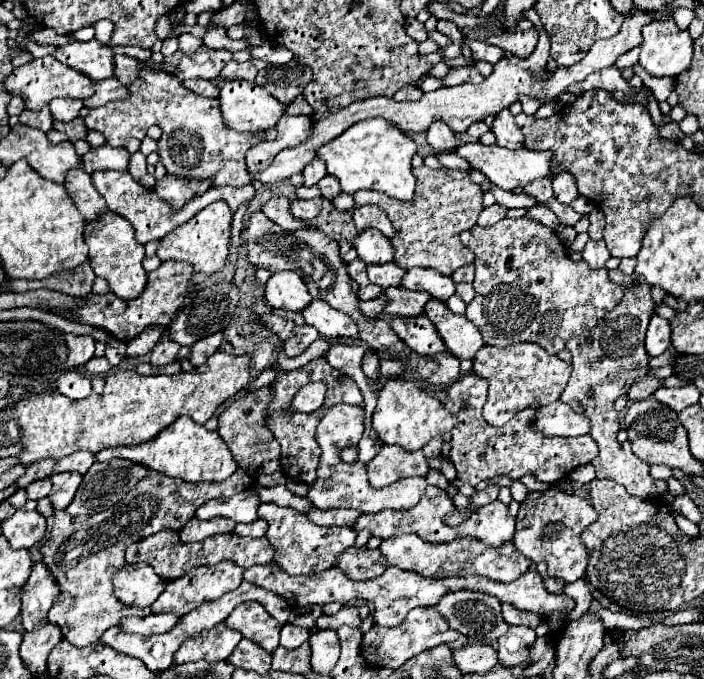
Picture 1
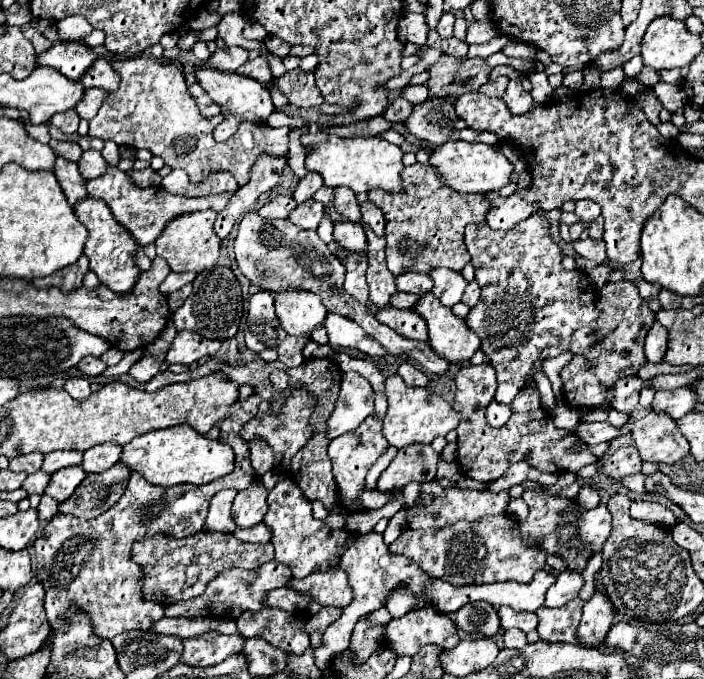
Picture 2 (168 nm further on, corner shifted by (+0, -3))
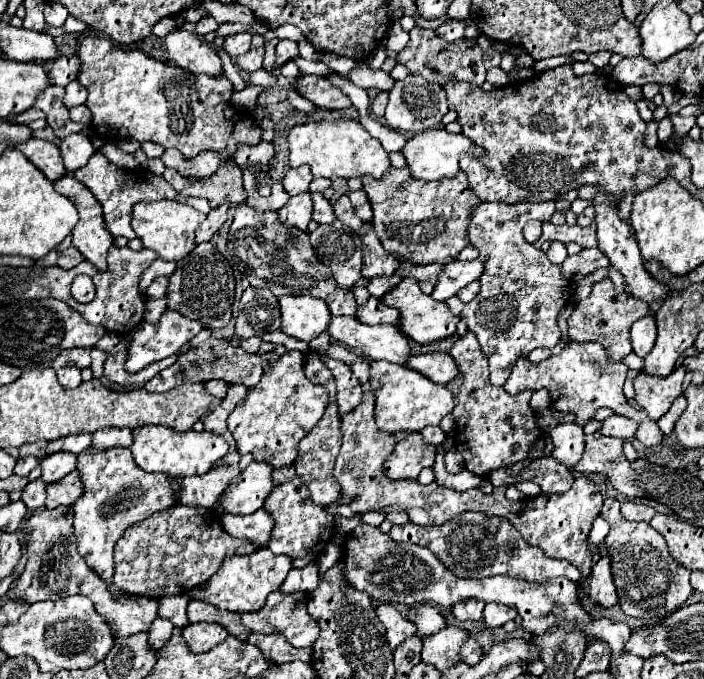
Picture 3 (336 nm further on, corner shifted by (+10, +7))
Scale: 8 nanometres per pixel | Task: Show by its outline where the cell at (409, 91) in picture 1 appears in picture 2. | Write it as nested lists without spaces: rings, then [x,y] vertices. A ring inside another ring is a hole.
[[[395,98],[383,112],[383,118],[387,118],[389,122],[397,124],[397,122],[405,122],[407,120],[407,114],[411,112],[411,104],[405,100],[405,98]]]

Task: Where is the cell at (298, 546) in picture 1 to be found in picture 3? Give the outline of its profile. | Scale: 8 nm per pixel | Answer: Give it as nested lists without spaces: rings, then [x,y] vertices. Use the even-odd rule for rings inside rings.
[[[293,466],[275,468],[271,472],[271,480],[273,480],[273,490],[267,496],[263,510],[273,516],[275,526],[273,526],[271,540],[269,540],[267,548],[275,554],[289,556],[293,562],[293,568],[305,568],[307,564],[315,562],[321,556],[323,548],[335,536],[333,516],[327,514],[323,506],[311,504],[307,488],[301,484],[301,478],[293,472]]]

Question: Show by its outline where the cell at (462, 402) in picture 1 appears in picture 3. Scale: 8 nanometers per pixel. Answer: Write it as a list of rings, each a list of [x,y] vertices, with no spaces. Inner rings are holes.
[[[467,332],[465,338],[459,338],[453,344],[449,354],[453,356],[453,360],[455,360],[457,368],[459,368],[459,374],[463,376],[463,384],[461,384],[459,394],[455,398],[457,404],[455,404],[451,414],[455,416],[455,424],[457,424],[455,426],[455,448],[463,454],[465,468],[469,472],[477,474],[477,476],[485,476],[491,470],[497,470],[497,468],[503,468],[503,466],[509,466],[509,464],[513,464],[517,460],[527,458],[529,450],[543,438],[543,430],[537,424],[537,414],[529,406],[533,390],[521,390],[519,394],[513,396],[513,394],[505,392],[503,388],[493,388],[491,382],[489,382],[489,366],[487,366],[485,354],[481,352],[479,342],[471,332]]]

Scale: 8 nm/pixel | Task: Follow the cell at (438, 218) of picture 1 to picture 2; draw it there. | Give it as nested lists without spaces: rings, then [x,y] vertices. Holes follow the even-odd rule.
[[[413,164],[403,168],[403,192],[391,194],[383,190],[371,190],[369,200],[385,214],[385,238],[387,238],[387,266],[397,274],[425,272],[435,268],[449,268],[461,272],[469,264],[469,254],[463,242],[463,230],[467,224],[479,224],[487,216],[487,202],[483,194],[459,194],[449,190],[429,164]]]

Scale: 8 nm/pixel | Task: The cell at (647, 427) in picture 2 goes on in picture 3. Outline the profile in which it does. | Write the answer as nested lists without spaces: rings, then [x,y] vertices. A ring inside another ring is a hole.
[[[569,342],[561,354],[557,356],[549,356],[547,360],[543,360],[539,366],[527,362],[525,358],[521,358],[517,362],[517,366],[513,368],[509,382],[503,386],[509,392],[521,392],[525,388],[531,390],[539,390],[539,388],[547,388],[551,394],[551,404],[555,410],[561,412],[573,412],[577,414],[577,424],[585,426],[587,420],[591,418],[591,410],[597,410],[601,406],[609,406],[611,410],[615,410],[617,414],[631,418],[633,422],[637,422],[637,440],[643,446],[657,446],[663,440],[663,432],[657,426],[655,420],[651,420],[647,416],[645,410],[633,406],[627,402],[625,394],[623,394],[623,385],[629,368],[623,362],[609,362],[609,358],[605,356],[605,348],[601,348],[601,344],[591,344],[591,342]]]

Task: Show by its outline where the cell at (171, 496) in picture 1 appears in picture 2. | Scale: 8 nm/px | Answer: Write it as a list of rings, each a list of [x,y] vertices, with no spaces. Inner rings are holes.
[[[249,396],[233,414],[221,422],[219,440],[229,444],[237,456],[235,470],[225,478],[203,486],[153,486],[139,472],[131,472],[123,498],[105,514],[95,520],[83,520],[67,514],[57,514],[37,536],[37,582],[45,584],[45,612],[55,630],[65,630],[67,624],[61,614],[77,602],[93,620],[95,634],[99,638],[115,638],[115,634],[127,630],[151,630],[151,626],[163,618],[163,606],[159,602],[141,600],[143,572],[131,560],[131,544],[157,532],[171,534],[175,538],[187,538],[203,528],[207,518],[207,506],[211,498],[223,488],[245,490],[255,482],[255,472],[249,460],[249,448],[241,440],[241,428],[257,414],[261,396]]]

